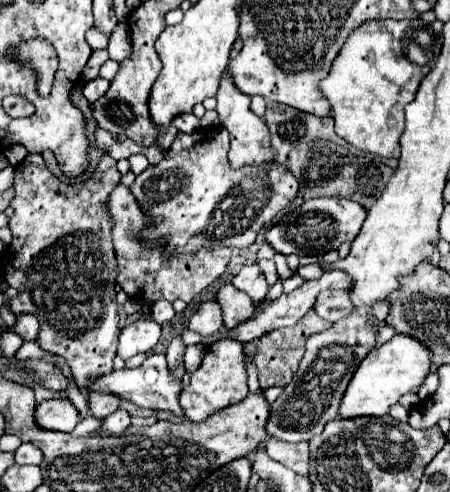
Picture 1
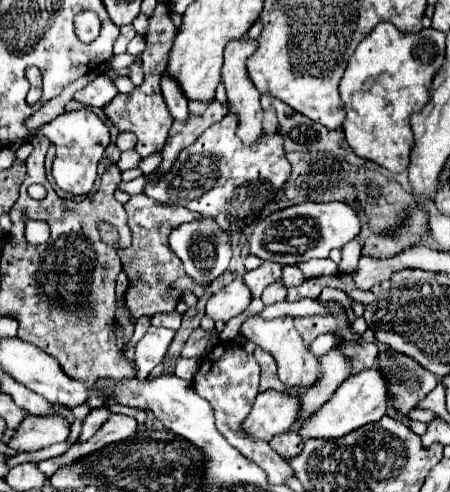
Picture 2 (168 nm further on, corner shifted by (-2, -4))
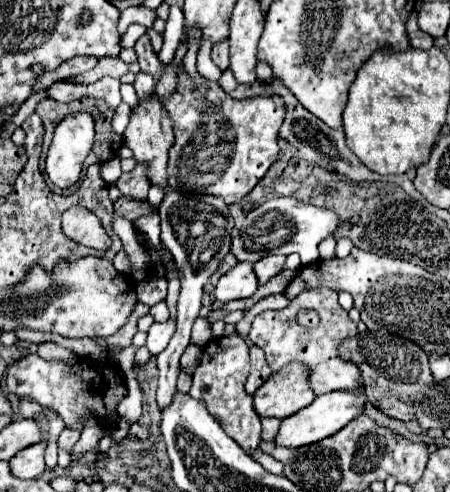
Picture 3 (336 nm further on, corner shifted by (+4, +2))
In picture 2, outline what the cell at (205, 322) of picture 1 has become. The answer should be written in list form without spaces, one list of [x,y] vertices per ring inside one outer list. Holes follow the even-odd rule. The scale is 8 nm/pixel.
[[[234,279],[230,285],[214,293],[206,303],[206,317],[212,321],[228,323],[232,317],[240,315],[252,301],[250,291],[246,291],[246,285],[240,279]]]

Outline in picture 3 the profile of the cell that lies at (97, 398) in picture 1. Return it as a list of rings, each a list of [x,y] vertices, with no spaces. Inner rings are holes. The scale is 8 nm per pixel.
[[[64,429],[60,433],[60,437],[58,437],[58,447],[64,449],[64,451],[70,451],[76,445],[78,439],[80,439],[80,431],[76,431],[76,429]]]

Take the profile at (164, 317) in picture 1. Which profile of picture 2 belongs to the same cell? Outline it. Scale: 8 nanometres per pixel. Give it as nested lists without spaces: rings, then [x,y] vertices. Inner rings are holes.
[[[170,311],[170,313],[156,313],[150,321],[152,321],[154,327],[166,327],[166,329],[174,329],[176,331],[180,327],[182,317],[180,317],[178,311]]]

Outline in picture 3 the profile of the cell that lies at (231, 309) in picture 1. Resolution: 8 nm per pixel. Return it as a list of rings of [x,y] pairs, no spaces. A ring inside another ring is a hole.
[[[306,289],[298,297],[292,299],[292,303],[286,309],[280,311],[266,311],[260,313],[250,329],[250,341],[264,349],[266,361],[272,367],[272,371],[284,367],[290,361],[302,361],[312,369],[310,385],[316,395],[324,395],[328,391],[356,391],[360,389],[360,369],[352,363],[338,361],[336,349],[344,337],[356,335],[356,323],[348,317],[348,311],[344,311],[338,303],[338,293],[332,289]],[[302,309],[312,309],[320,317],[320,325],[316,329],[302,327],[296,317]]]

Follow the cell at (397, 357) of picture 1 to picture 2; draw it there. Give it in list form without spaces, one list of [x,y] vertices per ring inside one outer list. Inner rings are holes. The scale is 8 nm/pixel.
[[[370,367],[364,369],[352,377],[348,377],[338,391],[332,395],[332,399],[322,407],[322,411],[314,413],[314,417],[310,417],[310,423],[306,423],[306,427],[300,429],[300,435],[304,439],[310,437],[318,437],[318,439],[338,439],[344,437],[346,433],[368,425],[368,423],[376,423],[378,419],[382,419],[386,415],[386,409],[390,405],[390,393],[388,393],[388,381],[384,377],[384,373],[378,367]]]

